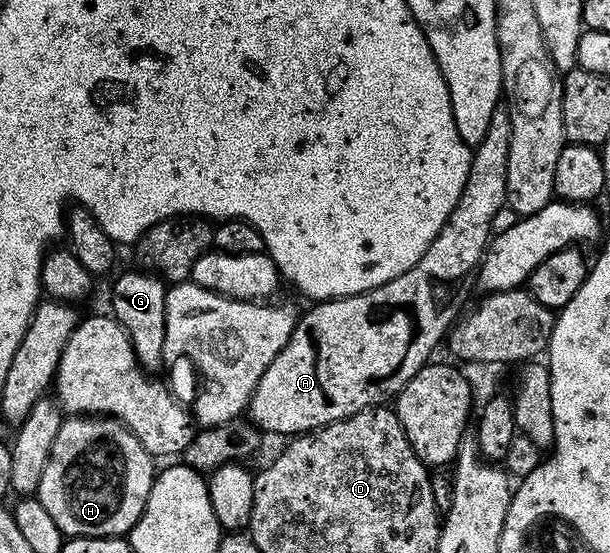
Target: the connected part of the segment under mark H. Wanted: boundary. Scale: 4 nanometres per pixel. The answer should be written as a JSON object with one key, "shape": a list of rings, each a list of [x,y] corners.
{"shape":[[[70,415],[56,431],[52,451],[48,455],[48,467],[40,475],[40,487],[36,494],[44,503],[48,515],[56,519],[56,527],[67,537],[122,537],[129,534],[146,506],[150,489],[156,476],[155,458],[132,435],[132,431],[119,418],[105,415]]]}

